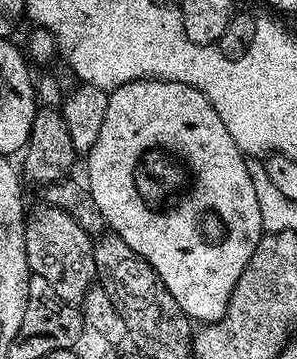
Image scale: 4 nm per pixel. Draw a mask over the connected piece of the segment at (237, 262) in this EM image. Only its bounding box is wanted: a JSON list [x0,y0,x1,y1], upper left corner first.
[85,79,265,323]

